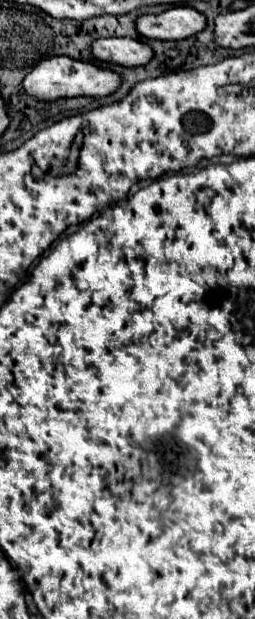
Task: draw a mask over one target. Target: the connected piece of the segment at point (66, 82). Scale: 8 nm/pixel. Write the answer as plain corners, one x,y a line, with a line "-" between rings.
52,57
40,61
22,81
22,91
38,101
54,101
60,97
78,97
78,95
88,95
88,97
104,97
110,95
112,91
118,89
120,85
120,75
108,69
100,69
92,63
76,61
70,57

